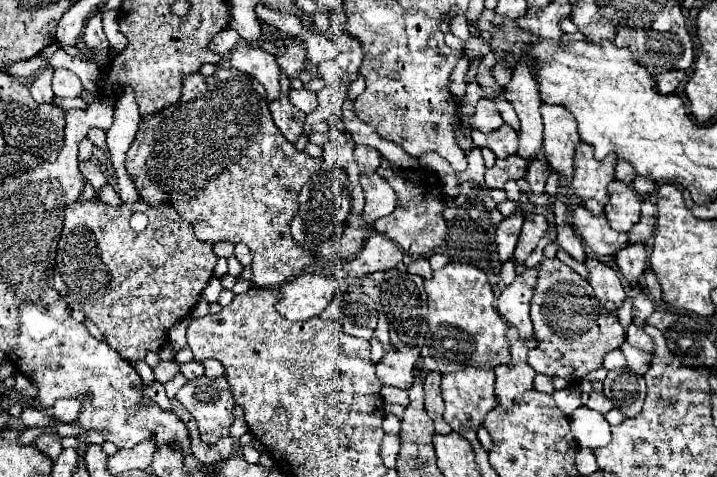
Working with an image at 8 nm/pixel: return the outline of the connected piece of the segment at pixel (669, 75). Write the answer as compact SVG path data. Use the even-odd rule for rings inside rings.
M669 70L669 72L661 72L661 74L653 74L655 86L661 94L673 94L681 82L687 80L687 72L685 70Z

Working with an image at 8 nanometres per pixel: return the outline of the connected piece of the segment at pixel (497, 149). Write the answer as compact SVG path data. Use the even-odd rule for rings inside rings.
M503 124L501 128L489 132L487 138L489 138L489 146L497 158L507 158L517 152L517 146L519 146L517 132L509 124Z

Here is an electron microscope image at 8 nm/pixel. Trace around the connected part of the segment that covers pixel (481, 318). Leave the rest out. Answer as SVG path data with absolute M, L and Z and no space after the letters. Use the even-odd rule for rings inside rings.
M449 262L443 270L433 272L431 280L425 280L425 292L429 296L429 332L421 348L425 370L449 374L467 366L493 370L499 364L509 364L509 344L505 338L509 326L497 314L491 284L481 268Z

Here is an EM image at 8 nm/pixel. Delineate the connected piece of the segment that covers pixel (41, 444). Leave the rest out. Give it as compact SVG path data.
M47 434L47 436L41 436L41 438L37 438L37 442L35 442L35 446L37 446L37 450L41 450L47 458L51 458L51 460L55 460L59 454L61 454L61 438L59 438L59 434Z

